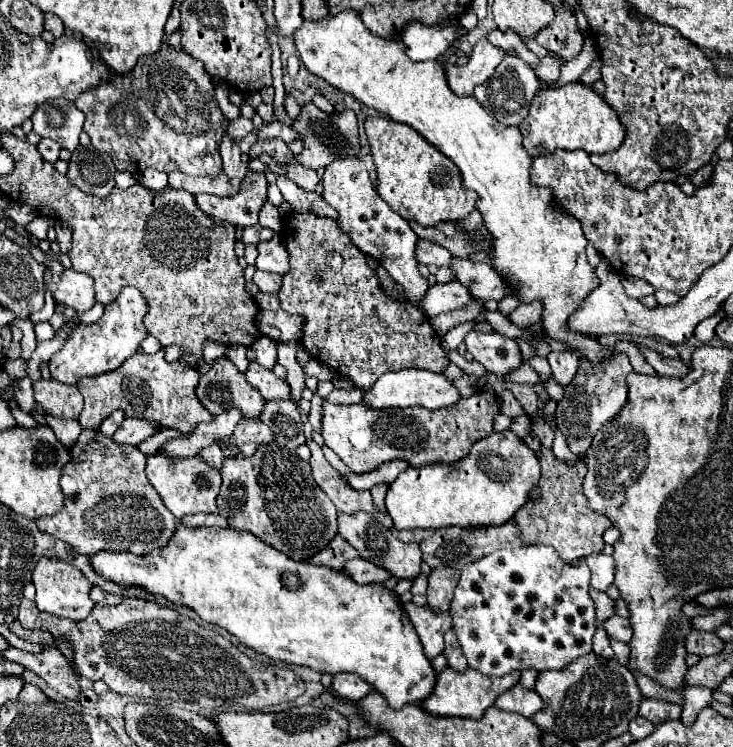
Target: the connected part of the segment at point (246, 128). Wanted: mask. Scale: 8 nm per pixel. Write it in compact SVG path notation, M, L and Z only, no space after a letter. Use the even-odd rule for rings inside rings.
M235 118L235 120L231 120L229 122L229 126L227 126L227 134L237 142L237 140L241 140L243 136L247 136L249 132L253 132L255 130L255 126L253 126L253 122L251 120L247 120L247 118Z

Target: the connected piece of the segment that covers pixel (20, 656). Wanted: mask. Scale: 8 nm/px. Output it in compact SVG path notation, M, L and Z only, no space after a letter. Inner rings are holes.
M7 648L1 654L5 654L5 658L9 658L11 662L17 662L33 670L37 676L41 676L51 688L55 688L67 700L77 700L81 696L77 670L57 648L49 648L39 654L31 654L31 652L17 650L17 648Z

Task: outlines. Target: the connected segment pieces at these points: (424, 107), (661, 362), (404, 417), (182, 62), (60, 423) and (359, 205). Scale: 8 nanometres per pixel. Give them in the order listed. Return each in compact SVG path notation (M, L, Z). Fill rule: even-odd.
M345 10L323 20L303 20L293 38L311 74L321 76L331 86L351 94L361 104L379 110L391 120L415 128L459 166L463 186L479 194L477 210L495 236L495 270L515 288L521 302L543 302L543 330L547 330L553 340L579 348L593 364L605 360L611 352L599 346L593 336L573 334L565 326L573 308L597 286L597 276L587 262L587 240L579 222L555 210L549 188L539 188L529 182L531 156L521 144L521 130L497 122L475 96L457 96L447 84L441 62L411 62L401 40L371 34L357 10Z
M637 344L637 348L645 356L645 360L655 368L657 374L663 374L663 376L685 376L687 370L689 370L679 358L665 358L665 356L661 356L657 350L653 350L649 346L639 346Z
M475 392L469 398L463 398L461 404L449 406L449 410L421 410L419 406L413 406L409 410L373 410L363 404L331 404L329 400L323 400L323 416L321 416L321 434L325 444L337 452L337 456L353 470L353 472L367 472L383 462L403 458L411 466L425 466L435 462L447 462L453 464L461 458L465 458L471 450L471 446L489 436L493 432L493 418L499 414L499 400L493 392Z
M163 44L157 54L141 58L129 74L117 74L117 82L113 82L113 86L93 90L91 98L89 92L85 92L75 104L85 112L83 130L91 136L93 148L109 154L117 170L137 172L155 168L159 172L177 170L191 176L215 176L221 172L219 144L223 140L227 118L213 98L211 76L205 74L201 62L193 62L193 58L183 54L183 50L173 50Z
M43 414L43 418L47 420L47 424L55 432L55 436L61 440L61 444L71 448L73 442L77 440L79 432L81 432L81 424L77 420L61 420L61 418L55 418L49 414Z
M337 158L323 174L323 198L339 212L339 226L349 234L351 242L371 258L375 258L391 276L397 284L403 286L407 300L423 308L423 298L429 290L427 278L421 276L419 272L419 262L415 258L417 252L417 234L409 228L407 220L401 218L397 212L389 208L387 202L383 202L373 188L373 182L369 178L367 168L363 166L361 160L357 158L347 158L341 160Z

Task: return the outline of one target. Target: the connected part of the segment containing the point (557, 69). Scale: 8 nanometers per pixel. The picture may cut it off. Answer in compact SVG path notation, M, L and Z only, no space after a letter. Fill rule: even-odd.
M559 54L545 56L545 58L541 58L539 64L537 64L537 78L539 78L539 80L555 82L555 80L559 80L563 66L565 66L565 60L563 60Z

